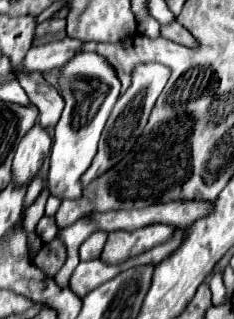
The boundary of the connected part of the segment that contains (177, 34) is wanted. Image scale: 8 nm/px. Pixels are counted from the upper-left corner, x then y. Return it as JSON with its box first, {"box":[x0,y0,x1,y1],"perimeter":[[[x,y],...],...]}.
{"box":[161,22,199,48],"perimeter":[[[173,22],[173,24],[169,24],[169,26],[161,26],[161,36],[169,38],[169,40],[173,40],[173,42],[177,42],[177,44],[183,44],[183,46],[187,46],[187,48],[199,46],[199,40],[197,40],[189,30],[185,30],[179,22]]]}

